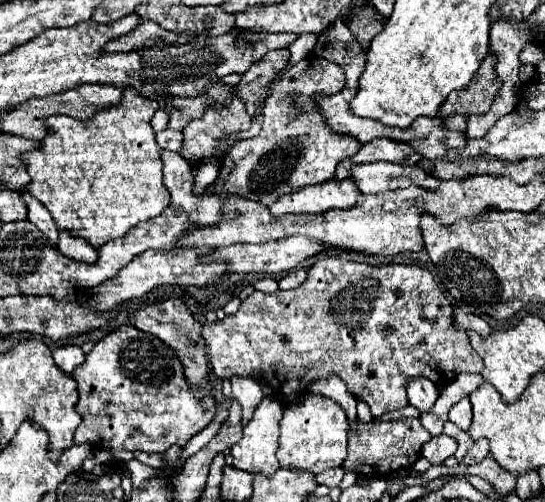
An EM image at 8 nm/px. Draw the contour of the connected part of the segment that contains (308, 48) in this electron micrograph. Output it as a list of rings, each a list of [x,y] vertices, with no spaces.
[[[312,33],[300,35],[300,37],[292,43],[292,47],[288,47],[288,49],[290,49],[290,65],[292,65],[292,63],[298,63],[298,61],[304,59],[304,57],[308,57],[308,55],[312,53],[314,45],[316,45],[316,39],[318,39],[318,35],[312,35]]]

